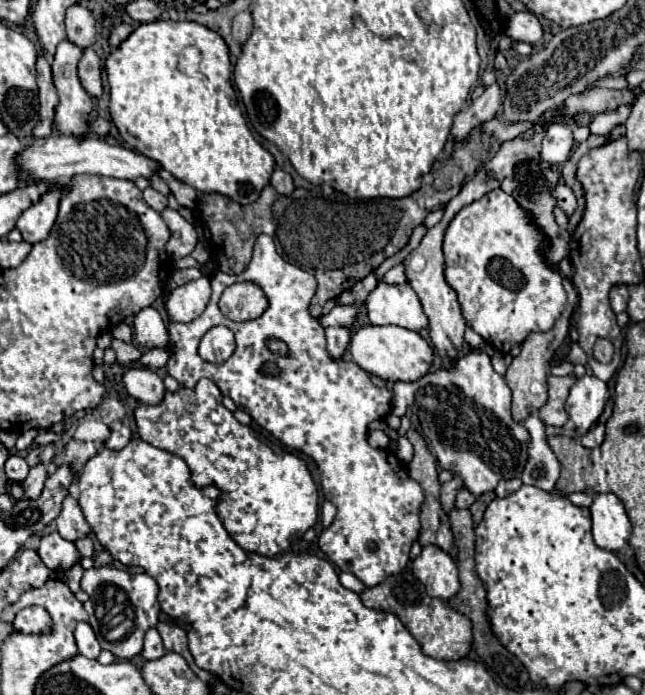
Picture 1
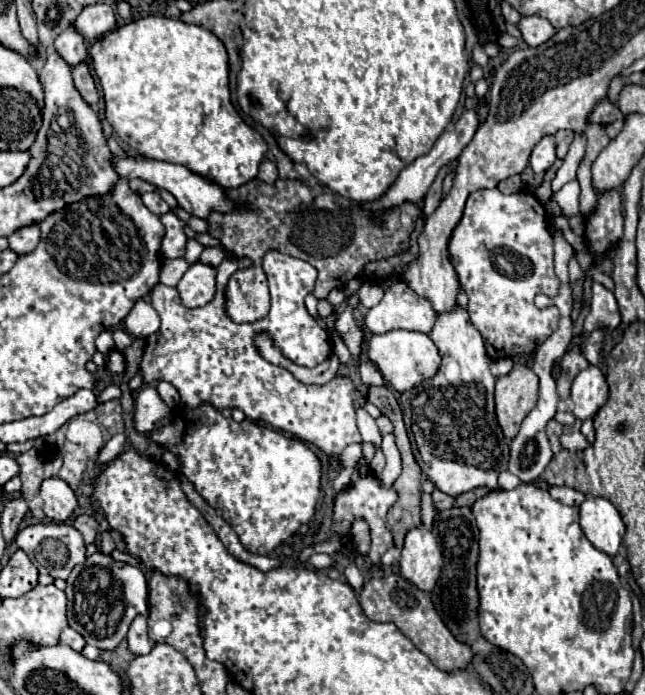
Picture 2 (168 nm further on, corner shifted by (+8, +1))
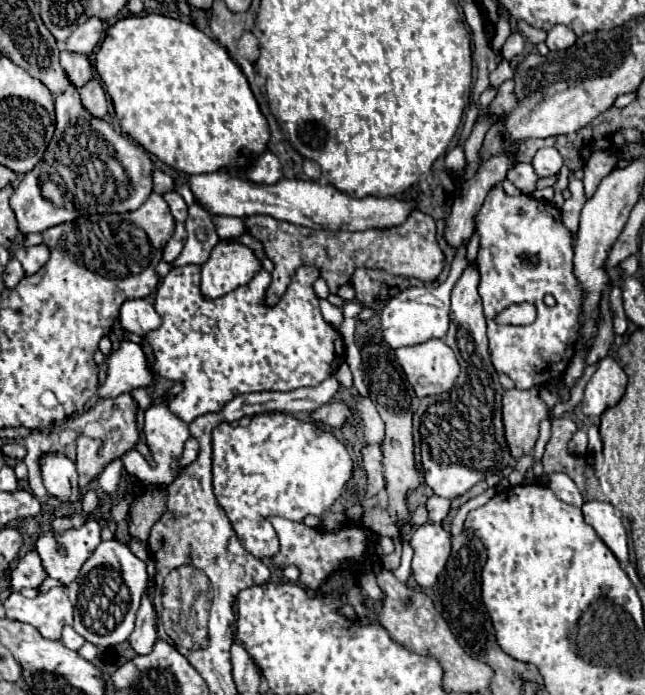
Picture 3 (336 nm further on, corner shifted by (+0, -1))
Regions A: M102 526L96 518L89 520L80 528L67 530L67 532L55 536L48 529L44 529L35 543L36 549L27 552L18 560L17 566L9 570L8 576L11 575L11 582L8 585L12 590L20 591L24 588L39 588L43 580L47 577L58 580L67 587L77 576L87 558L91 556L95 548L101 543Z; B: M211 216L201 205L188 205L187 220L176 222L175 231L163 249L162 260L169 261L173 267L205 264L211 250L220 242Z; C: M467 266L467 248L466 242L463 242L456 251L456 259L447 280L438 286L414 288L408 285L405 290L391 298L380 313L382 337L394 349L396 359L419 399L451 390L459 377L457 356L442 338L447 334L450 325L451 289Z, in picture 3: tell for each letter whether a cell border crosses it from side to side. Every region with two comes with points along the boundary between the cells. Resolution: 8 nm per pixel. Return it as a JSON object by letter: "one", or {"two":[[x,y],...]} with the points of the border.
{"A":{"two":[[36,549],[35,551],[48,576]]},"B":{"two":[[184,223],[186,232],[184,245],[178,256],[169,261]]},"C":{"two":[[441,339],[429,339],[422,343],[405,345],[394,349]]}}

